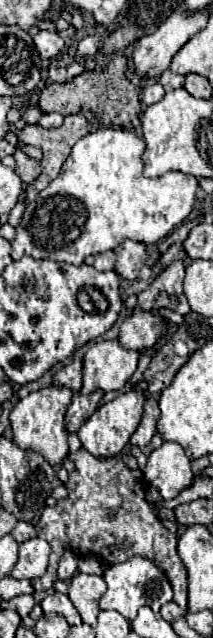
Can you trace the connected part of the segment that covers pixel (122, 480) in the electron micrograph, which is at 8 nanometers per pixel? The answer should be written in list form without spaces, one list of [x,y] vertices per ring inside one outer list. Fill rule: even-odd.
[[[86,448],[70,452],[68,460],[76,464],[76,470],[66,482],[68,498],[58,502],[56,508],[44,508],[38,522],[38,536],[42,536],[52,546],[50,564],[46,574],[31,580],[35,591],[52,590],[57,580],[58,560],[64,550],[72,550],[78,556],[94,554],[100,556],[104,564],[114,564],[134,556],[146,556],[160,566],[160,552],[166,552],[162,558],[162,568],[174,588],[174,602],[186,610],[188,606],[188,580],[186,568],[176,554],[178,536],[162,526],[158,520],[156,508],[144,498],[142,472],[130,470],[120,456],[114,458],[96,458]]]

